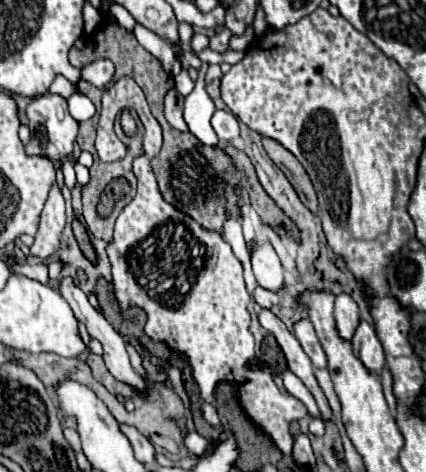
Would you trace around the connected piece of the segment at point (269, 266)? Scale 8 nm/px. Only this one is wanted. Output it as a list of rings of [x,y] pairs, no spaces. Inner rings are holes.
[[[270,244],[262,246],[262,248],[254,248],[254,254],[252,254],[252,268],[254,268],[254,276],[258,280],[258,284],[264,288],[264,290],[270,290],[270,292],[280,292],[284,286],[286,286],[286,280],[284,280],[284,270],[282,270],[282,264],[276,256],[276,252],[272,250]]]

